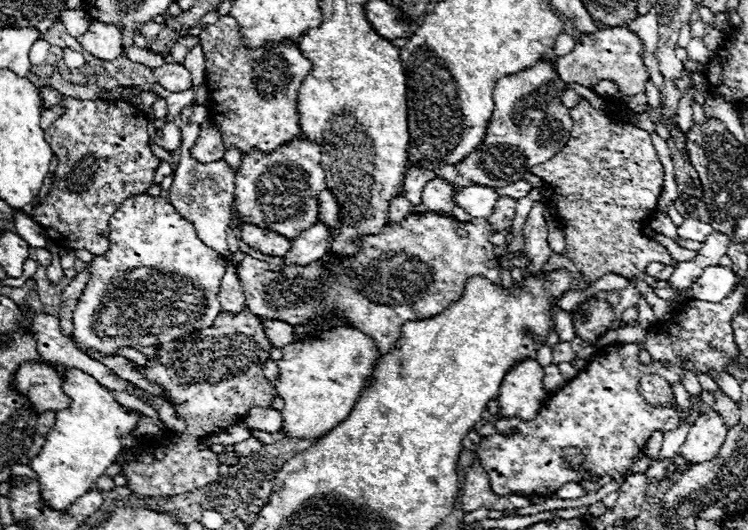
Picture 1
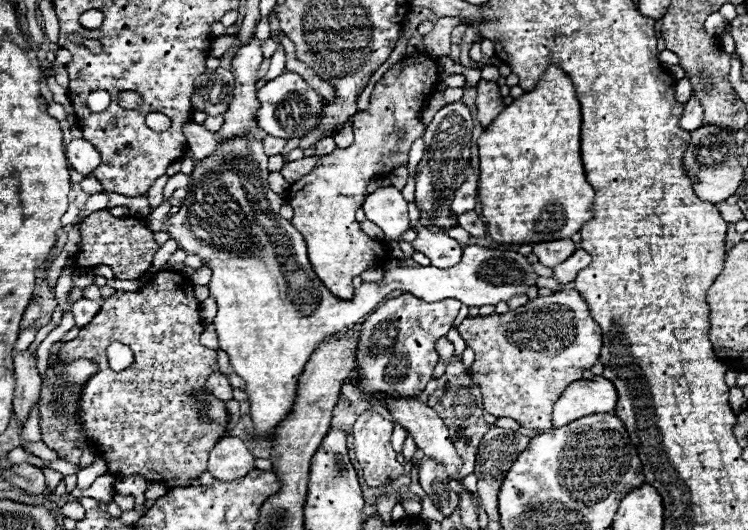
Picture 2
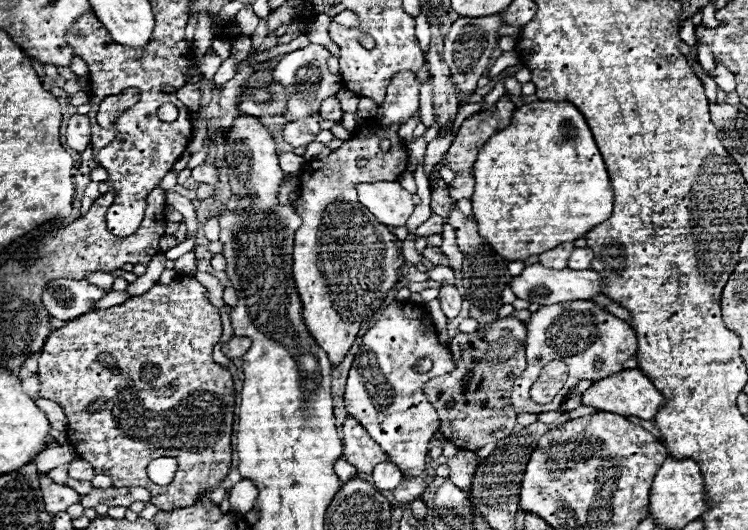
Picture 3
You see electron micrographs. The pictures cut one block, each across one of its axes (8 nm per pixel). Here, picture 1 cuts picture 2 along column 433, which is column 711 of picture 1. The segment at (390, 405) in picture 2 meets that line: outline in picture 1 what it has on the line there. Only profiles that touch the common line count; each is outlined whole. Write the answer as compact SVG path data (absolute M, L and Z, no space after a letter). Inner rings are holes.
M714 410L698 416L688 432L686 442L680 448L680 454L690 464L712 460L714 456L718 456L718 450L724 444L726 430L728 426L724 426L724 420Z

